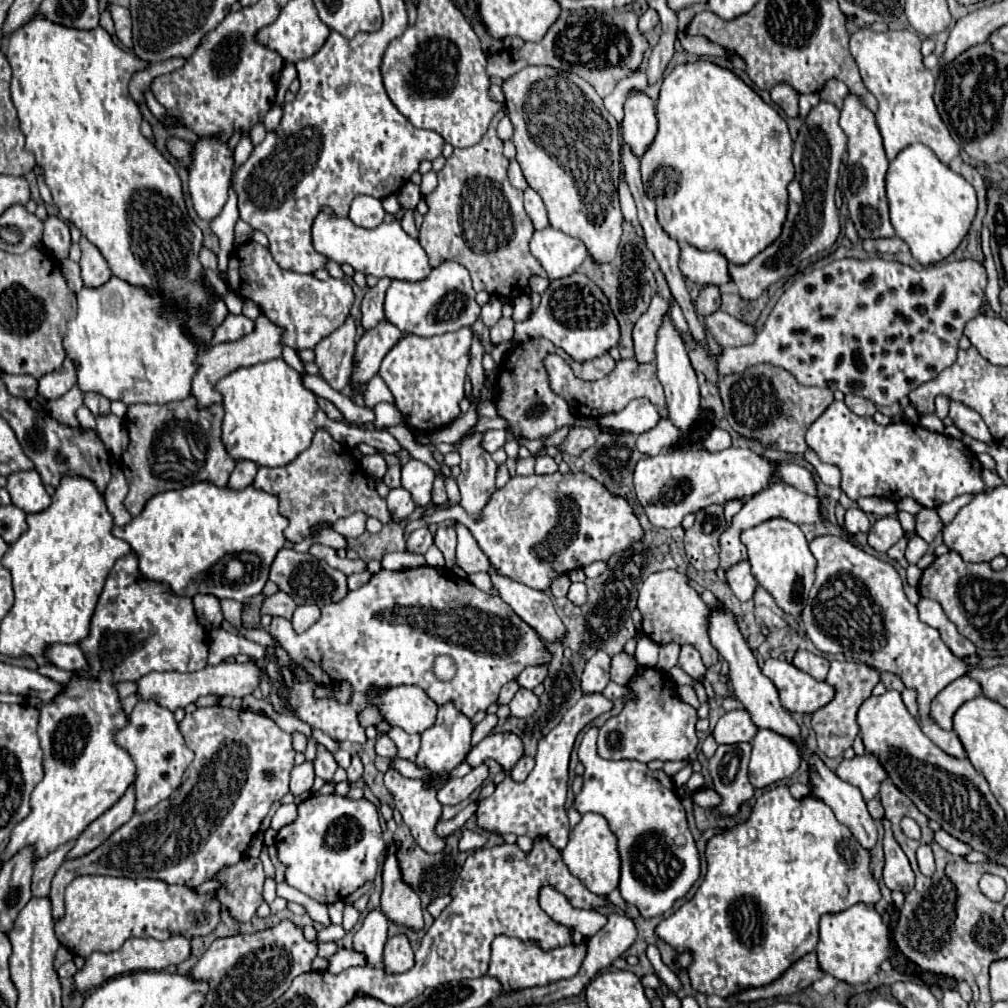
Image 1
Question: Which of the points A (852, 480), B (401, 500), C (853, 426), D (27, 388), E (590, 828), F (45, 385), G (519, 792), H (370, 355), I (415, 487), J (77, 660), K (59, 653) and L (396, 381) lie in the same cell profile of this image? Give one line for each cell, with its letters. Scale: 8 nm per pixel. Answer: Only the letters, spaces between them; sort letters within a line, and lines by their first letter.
A C
B
D
E
F
G
H
I
J K
L

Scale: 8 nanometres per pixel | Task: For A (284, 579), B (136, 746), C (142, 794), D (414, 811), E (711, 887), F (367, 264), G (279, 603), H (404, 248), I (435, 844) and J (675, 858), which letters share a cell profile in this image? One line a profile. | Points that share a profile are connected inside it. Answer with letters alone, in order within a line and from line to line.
A
B C
D I
E
F H
G
J

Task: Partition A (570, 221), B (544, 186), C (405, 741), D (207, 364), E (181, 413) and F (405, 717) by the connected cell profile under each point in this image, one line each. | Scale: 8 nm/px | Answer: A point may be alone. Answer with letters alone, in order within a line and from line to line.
A B
C
D
E
F

